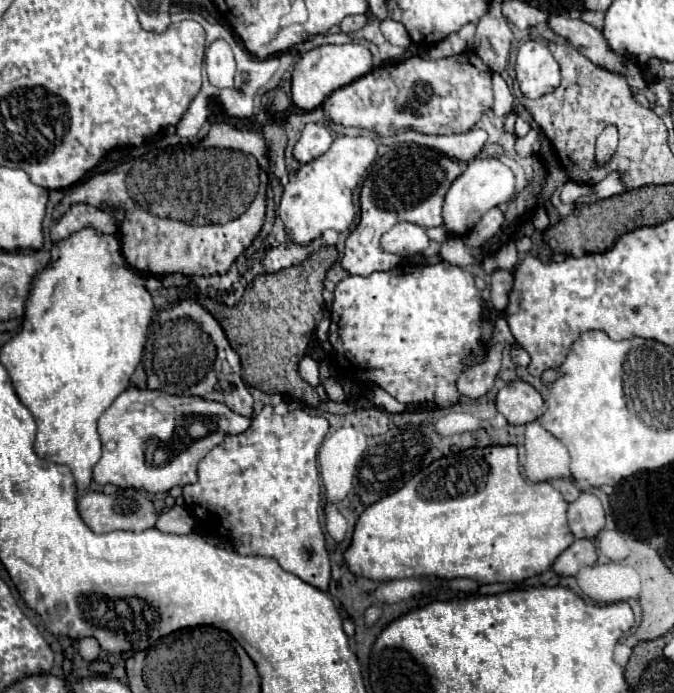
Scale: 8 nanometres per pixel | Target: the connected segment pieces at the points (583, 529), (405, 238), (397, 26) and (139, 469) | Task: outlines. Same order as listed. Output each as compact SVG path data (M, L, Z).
M581 493L573 503L569 503L567 521L577 539L597 537L599 531L605 527L605 511L599 497L591 493Z
M397 223L393 225L383 237L381 247L387 253L395 253L401 257L409 257L415 253L421 253L429 247L429 237L423 227L413 223Z
M387 19L381 23L381 33L393 45L399 45L399 47L411 45L411 37L409 37L409 33L405 33L405 27L393 19Z
M127 389L123 391L115 403L101 415L99 419L99 437L103 443L103 455L93 467L93 481L99 485L113 483L117 487L133 487L145 489L147 493L165 493L171 487L187 485L197 481L197 463L223 441L227 433L237 435L247 431L251 425L251 417L243 417L233 413L227 405L205 401L201 397L175 397L163 391L147 391L147 389Z

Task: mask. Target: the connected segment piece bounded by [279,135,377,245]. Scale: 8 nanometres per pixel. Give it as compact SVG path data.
M359 135L359 137L337 137L327 153L321 157L301 165L301 169L289 179L285 185L279 217L285 223L287 233L293 241L307 245L315 237L319 237L325 229L345 231L353 223L355 209L353 209L353 191L359 185L361 177L365 175L367 167L377 157L377 145L373 137Z

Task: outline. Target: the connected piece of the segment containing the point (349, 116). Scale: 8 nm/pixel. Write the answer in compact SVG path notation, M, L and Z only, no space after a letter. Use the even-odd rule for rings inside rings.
M471 53L471 57L455 55L439 61L409 57L397 65L381 65L331 93L323 109L327 119L337 125L359 127L379 135L395 135L408 129L427 135L449 135L469 131L491 103L491 71Z

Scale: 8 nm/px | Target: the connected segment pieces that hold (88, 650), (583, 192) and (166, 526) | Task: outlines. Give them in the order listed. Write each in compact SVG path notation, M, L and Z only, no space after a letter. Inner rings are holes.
M86 637L79 641L78 651L82 658L90 663L98 659L101 649L96 639Z
M567 181L562 188L560 198L564 203L573 203L576 202L581 196L591 196L594 193L594 186Z
M175 505L167 513L159 515L155 527L163 533L185 535L185 533L193 533L195 519L193 519L193 513L185 505Z

